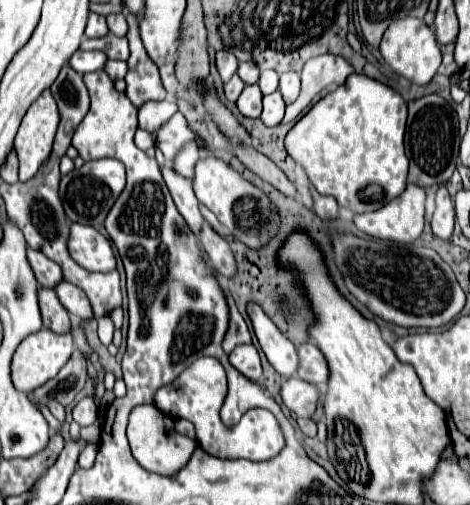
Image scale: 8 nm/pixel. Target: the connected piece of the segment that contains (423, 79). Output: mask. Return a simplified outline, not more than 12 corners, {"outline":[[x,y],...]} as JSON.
{"outline":[[418,18],[394,20],[382,58],[414,84],[442,64],[440,44]]}

